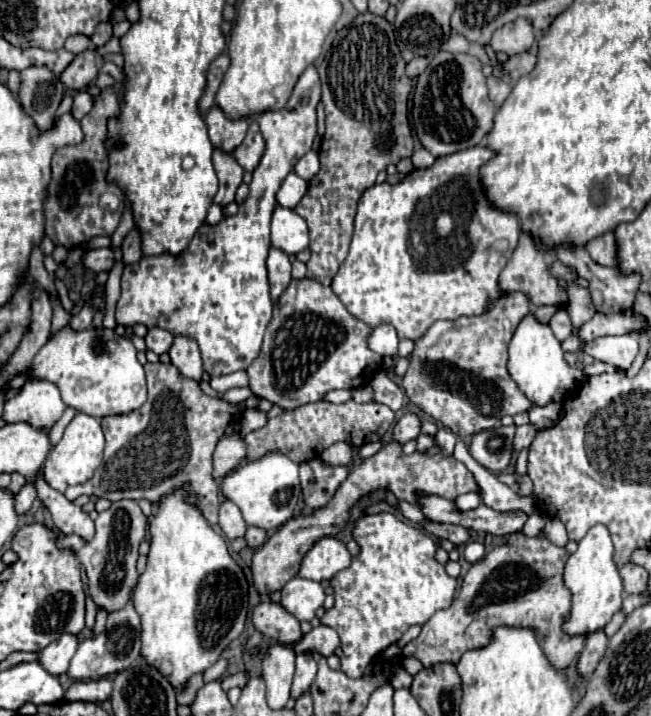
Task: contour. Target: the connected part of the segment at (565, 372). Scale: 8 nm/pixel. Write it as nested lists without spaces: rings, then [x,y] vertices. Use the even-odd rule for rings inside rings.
[[[527,314],[521,324],[517,326],[513,340],[509,344],[509,362],[507,370],[519,390],[535,404],[535,406],[547,406],[553,402],[553,396],[559,390],[569,390],[577,388],[577,384],[585,382],[585,374],[581,370],[571,368],[563,360],[563,348],[561,342],[553,336],[551,328],[547,324],[537,322],[531,314]]]

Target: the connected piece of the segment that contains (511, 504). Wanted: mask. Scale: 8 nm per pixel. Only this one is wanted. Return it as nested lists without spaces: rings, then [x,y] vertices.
[[[457,444],[453,456],[463,462],[477,478],[479,482],[479,488],[481,488],[481,496],[483,496],[483,504],[493,508],[493,510],[499,510],[499,512],[509,512],[509,510],[523,510],[525,514],[533,514],[537,510],[537,504],[531,496],[519,496],[517,488],[511,488],[511,486],[505,486],[501,484],[495,474],[487,472],[481,464],[477,464],[469,450],[465,448],[465,444]]]

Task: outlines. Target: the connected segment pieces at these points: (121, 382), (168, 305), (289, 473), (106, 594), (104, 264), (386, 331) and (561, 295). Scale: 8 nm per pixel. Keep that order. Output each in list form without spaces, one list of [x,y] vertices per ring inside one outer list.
[[[65,326],[37,352],[31,372],[27,376],[17,374],[7,386],[21,388],[29,376],[53,382],[67,406],[73,406],[77,412],[85,412],[95,418],[129,414],[147,400],[145,372],[137,360],[137,350],[129,338],[117,336],[113,330],[105,328],[71,332],[71,328]]]
[[[309,66],[301,78],[295,84],[295,90],[283,110],[275,112],[263,112],[257,116],[257,122],[261,126],[261,134],[265,138],[265,154],[259,162],[259,166],[253,172],[253,180],[249,184],[249,196],[239,206],[239,212],[235,216],[223,218],[219,224],[209,226],[203,224],[195,238],[191,240],[187,252],[181,256],[143,256],[139,262],[131,264],[131,268],[125,268],[125,274],[121,278],[121,298],[117,302],[115,320],[121,326],[135,326],[145,324],[147,328],[165,328],[173,336],[187,336],[193,338],[199,344],[205,372],[211,376],[221,376],[235,372],[239,368],[247,368],[251,360],[259,354],[265,328],[271,320],[273,300],[269,296],[269,280],[267,280],[267,254],[271,248],[269,240],[269,222],[271,214],[277,206],[275,194],[285,180],[285,176],[293,170],[297,160],[307,154],[313,146],[313,140],[317,136],[315,126],[315,106],[321,100],[321,82],[315,66]]]
[[[269,454],[257,462],[245,462],[241,468],[225,476],[221,484],[221,494],[225,500],[231,500],[239,506],[247,526],[257,526],[265,532],[273,532],[295,516],[301,494],[299,466],[283,454]]]
[[[119,500],[97,516],[95,528],[97,532],[93,540],[85,542],[85,546],[79,550],[79,560],[87,574],[87,594],[93,598],[97,608],[103,608],[107,614],[111,614],[125,608],[133,598],[139,578],[135,562],[139,556],[139,544],[147,534],[147,516],[141,512],[135,500]]]
[[[95,248],[95,250],[87,250],[83,256],[83,266],[95,274],[99,272],[107,272],[113,266],[113,252],[111,248]]]
[[[391,324],[375,326],[367,338],[367,346],[379,356],[397,356],[399,338],[395,336],[395,328],[391,328]]]
[[[521,234],[519,238],[519,246],[513,252],[511,260],[507,262],[507,266],[503,268],[501,276],[499,276],[499,288],[503,294],[507,292],[523,292],[527,296],[527,300],[533,306],[563,306],[567,304],[567,290],[563,290],[557,282],[557,278],[553,278],[547,270],[547,266],[557,258],[557,254],[553,250],[547,252],[539,252],[535,240],[529,234]]]

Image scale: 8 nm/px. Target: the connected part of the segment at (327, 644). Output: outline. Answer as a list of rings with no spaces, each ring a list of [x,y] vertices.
[[[317,626],[313,628],[309,634],[303,636],[303,640],[299,644],[295,644],[293,648],[313,648],[317,652],[321,652],[323,656],[331,656],[335,652],[335,648],[339,646],[339,636],[331,626]]]

